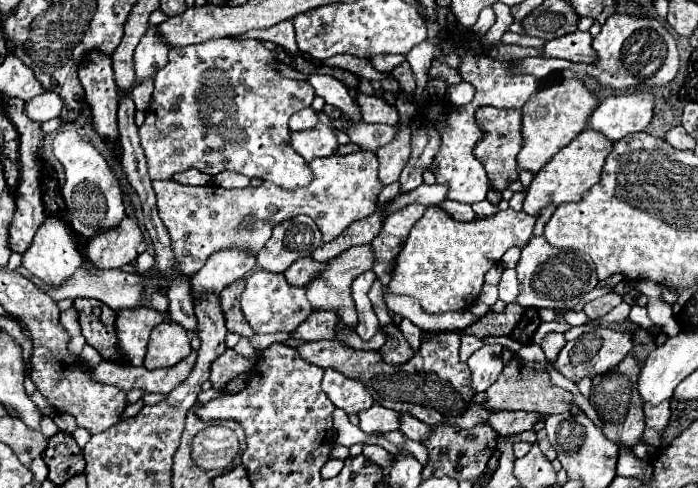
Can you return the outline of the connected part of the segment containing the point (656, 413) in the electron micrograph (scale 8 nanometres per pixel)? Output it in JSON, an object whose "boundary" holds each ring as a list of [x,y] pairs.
{"boundary":[[[662,401],[660,405],[644,405],[644,413],[646,413],[646,427],[656,429],[656,431],[664,431],[670,419],[670,401]]]}

